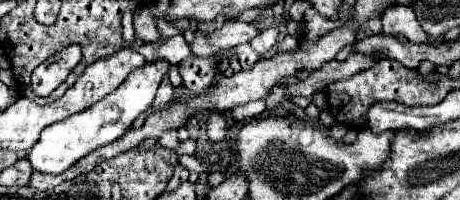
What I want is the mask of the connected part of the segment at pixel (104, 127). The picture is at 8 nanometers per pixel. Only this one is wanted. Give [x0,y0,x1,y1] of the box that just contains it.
[29,60,169,174]

